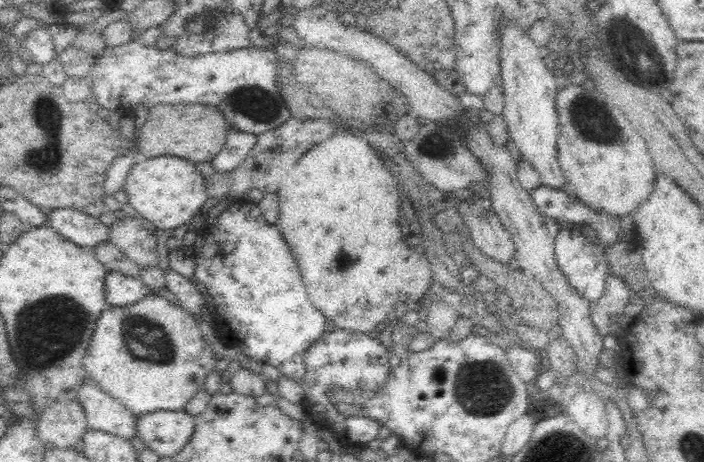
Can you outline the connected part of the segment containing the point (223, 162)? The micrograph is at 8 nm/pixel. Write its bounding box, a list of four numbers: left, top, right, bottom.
[211,126,256,174]

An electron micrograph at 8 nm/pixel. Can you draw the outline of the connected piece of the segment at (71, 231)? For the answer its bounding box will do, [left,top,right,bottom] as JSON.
[46,208,109,248]

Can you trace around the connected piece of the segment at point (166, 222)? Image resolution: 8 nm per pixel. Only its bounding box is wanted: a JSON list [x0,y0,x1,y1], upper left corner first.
[123,156,210,230]

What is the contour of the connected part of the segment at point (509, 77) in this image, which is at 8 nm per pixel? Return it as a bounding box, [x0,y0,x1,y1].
[498,24,567,189]

